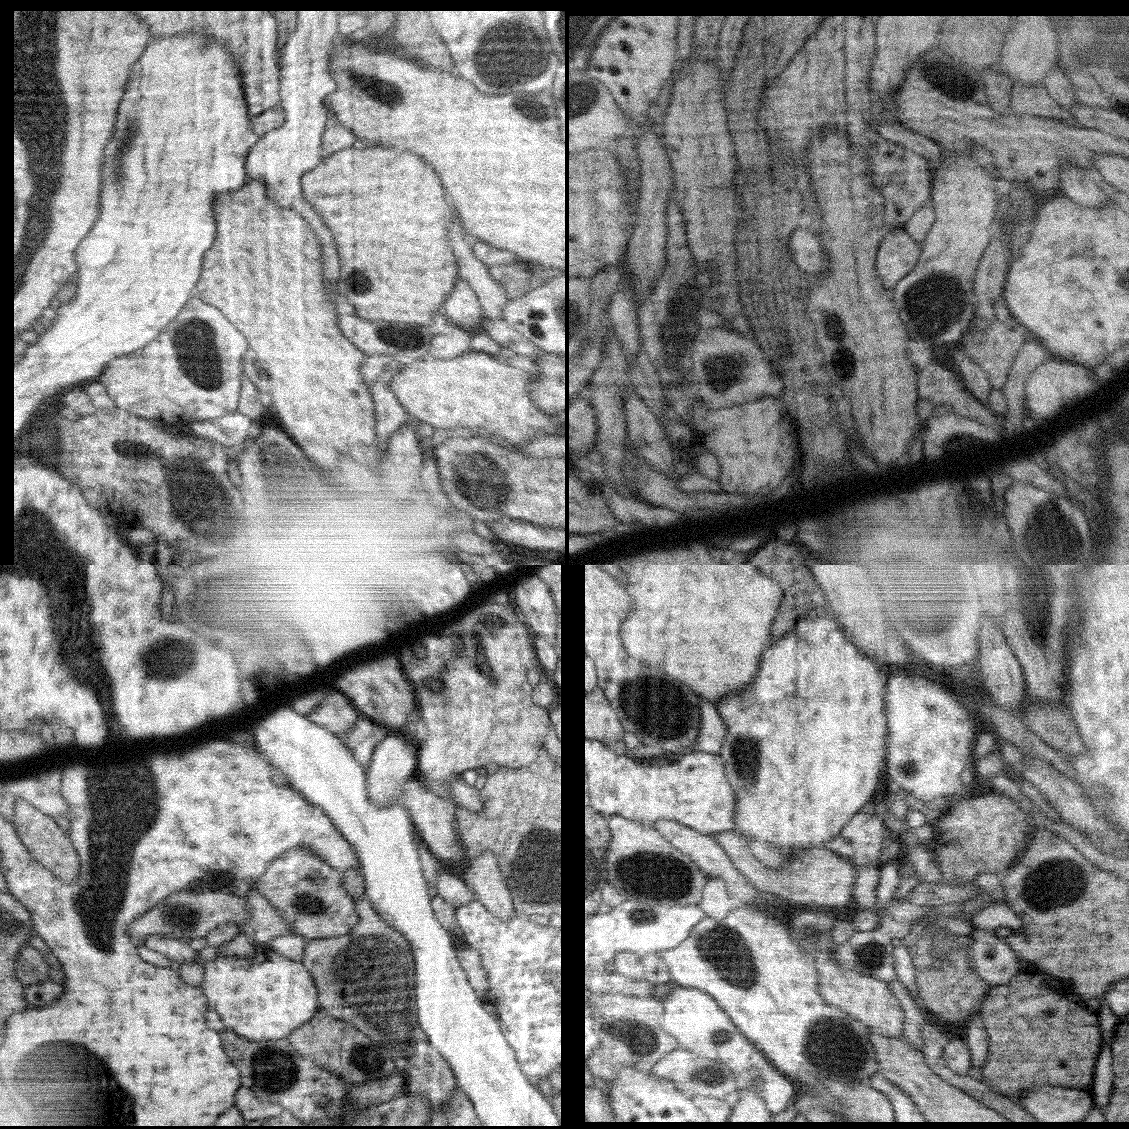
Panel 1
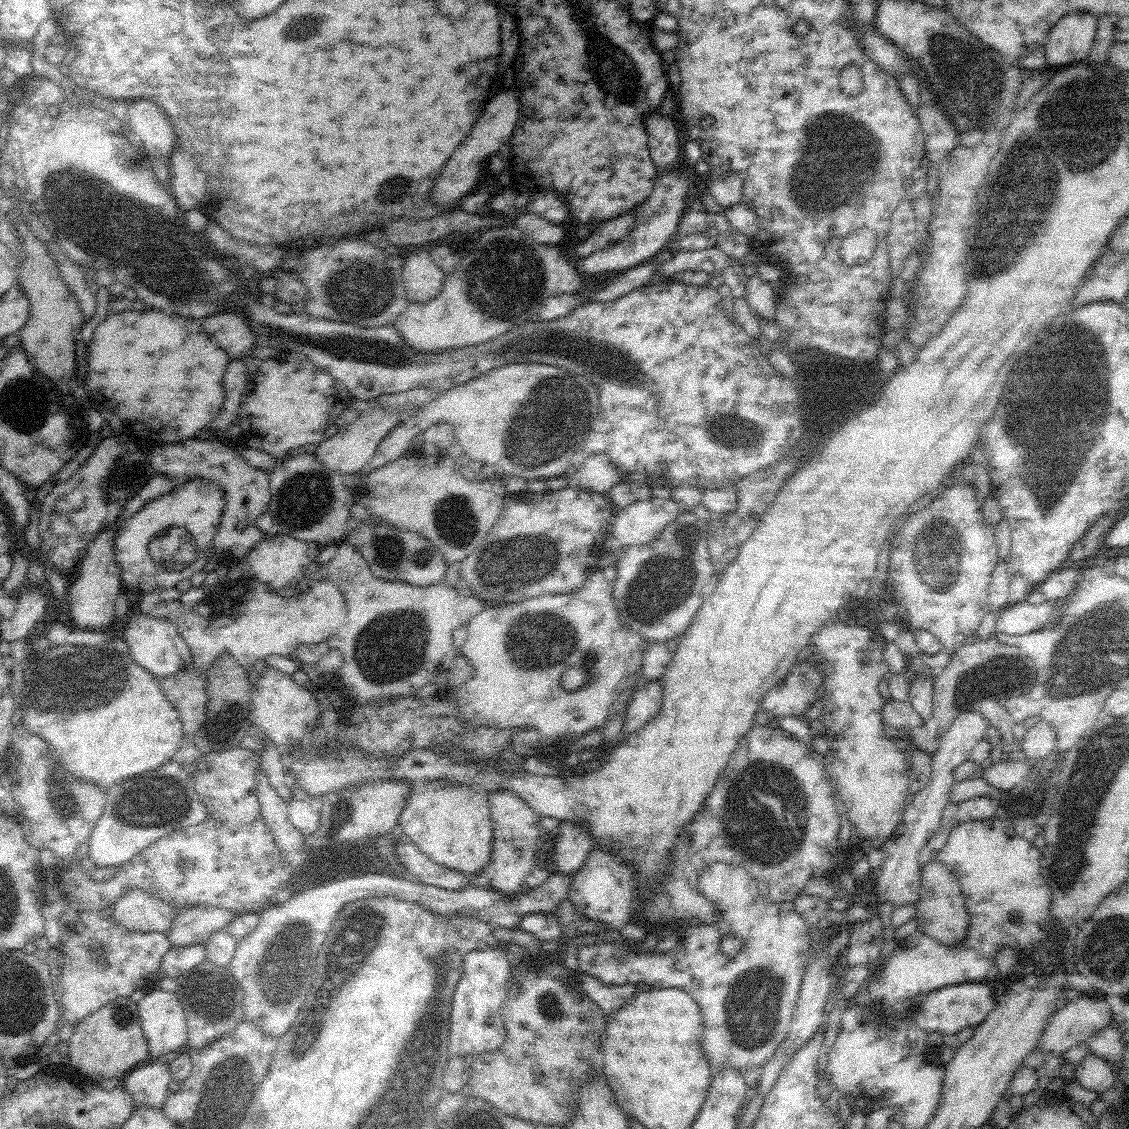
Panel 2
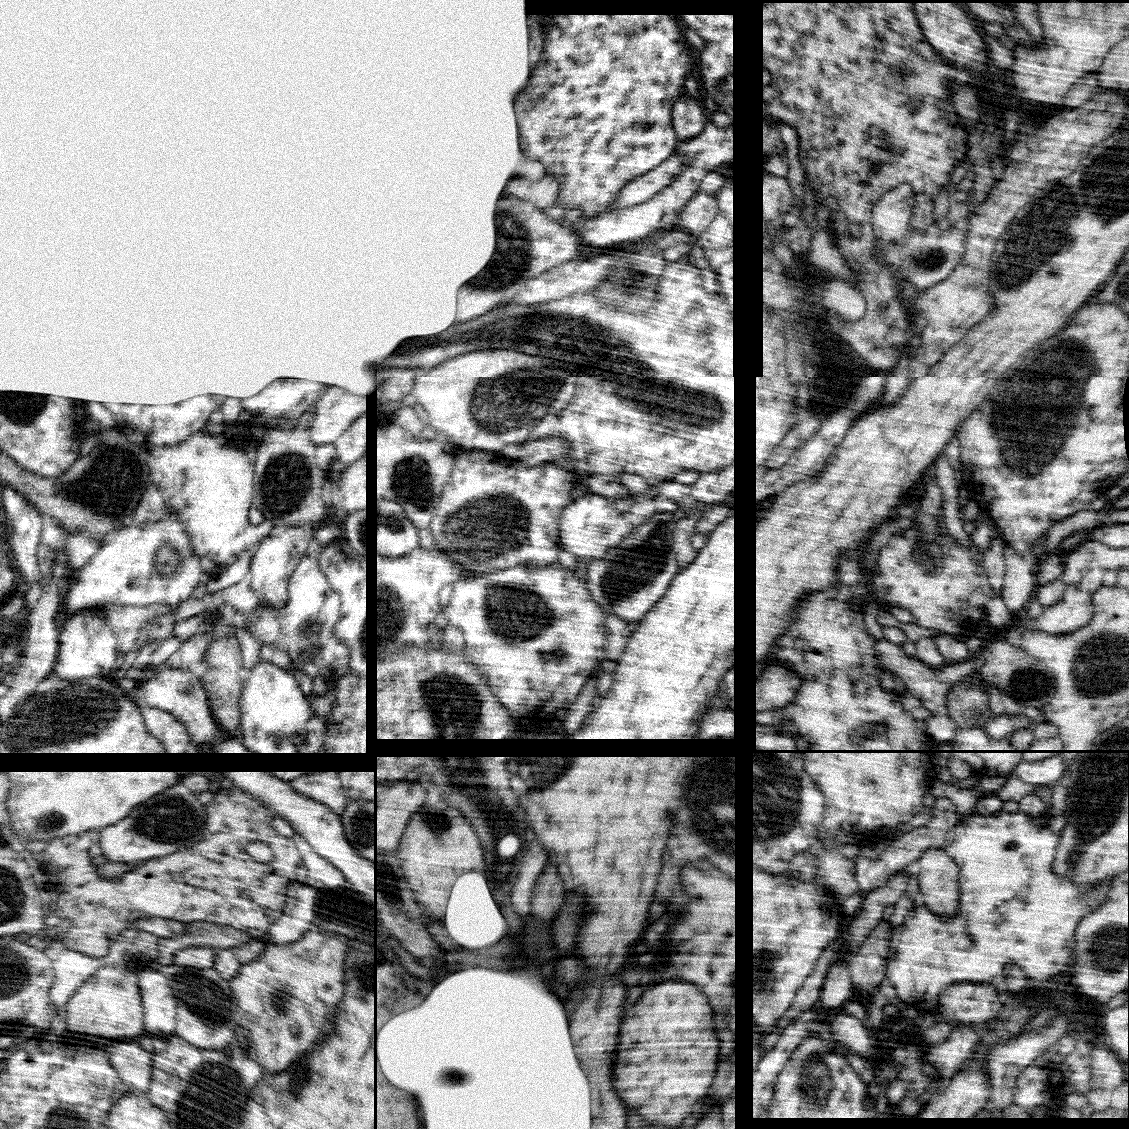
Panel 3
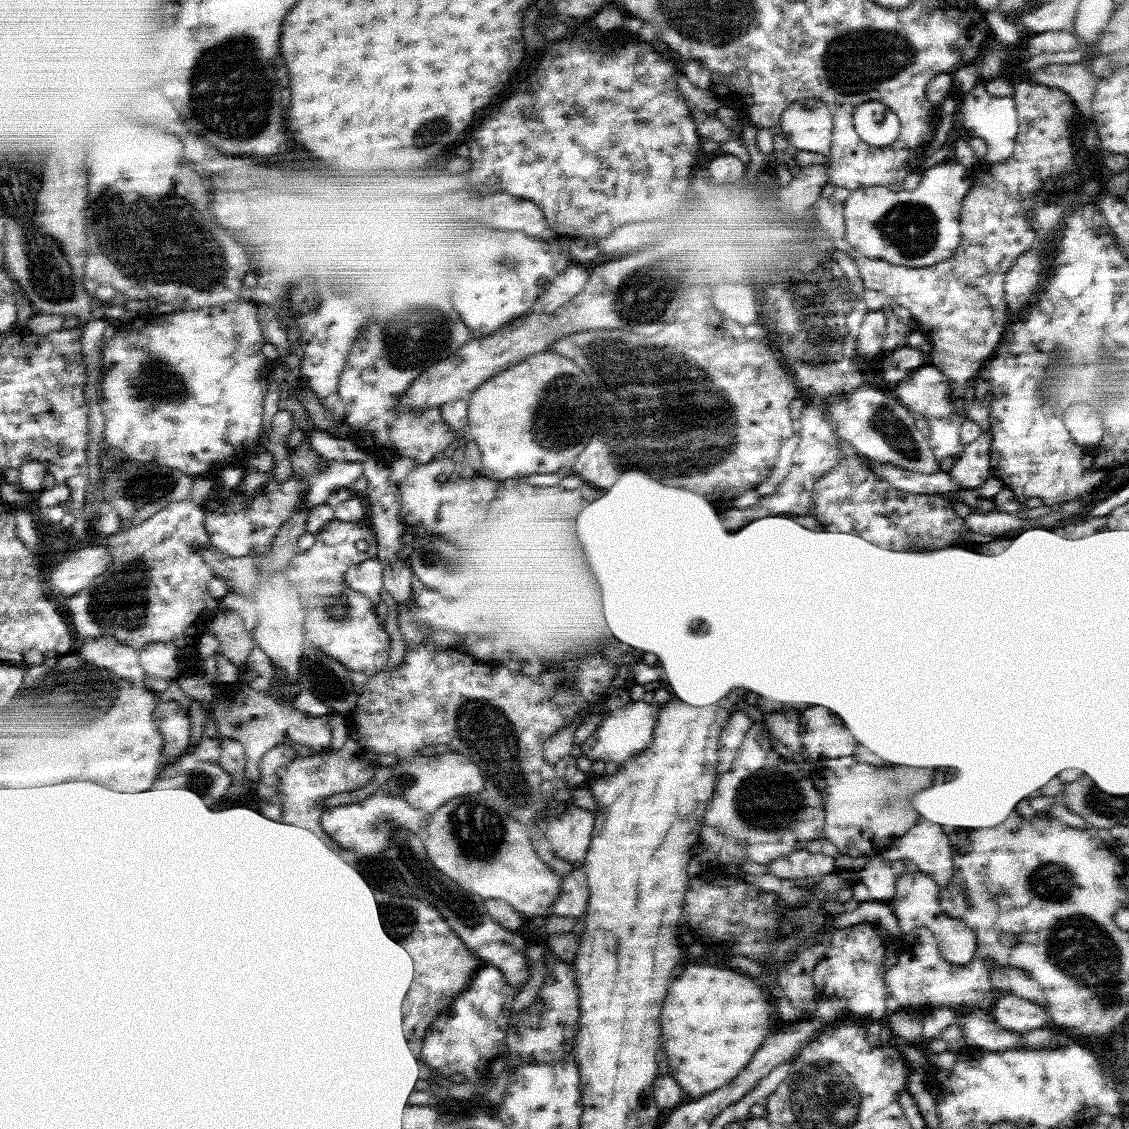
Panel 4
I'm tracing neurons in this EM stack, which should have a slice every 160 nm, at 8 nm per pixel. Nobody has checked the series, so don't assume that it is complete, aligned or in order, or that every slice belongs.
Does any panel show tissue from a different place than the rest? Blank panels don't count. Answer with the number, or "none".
1

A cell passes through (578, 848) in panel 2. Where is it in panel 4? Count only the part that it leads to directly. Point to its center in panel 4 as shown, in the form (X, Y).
(572, 903)

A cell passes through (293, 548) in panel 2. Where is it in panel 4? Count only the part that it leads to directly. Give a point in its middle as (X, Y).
(338, 621)

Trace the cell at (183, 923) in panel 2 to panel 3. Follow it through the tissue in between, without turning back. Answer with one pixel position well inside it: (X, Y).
(205, 933)

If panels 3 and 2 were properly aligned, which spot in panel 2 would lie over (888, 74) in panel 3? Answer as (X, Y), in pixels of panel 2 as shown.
(840, 72)

